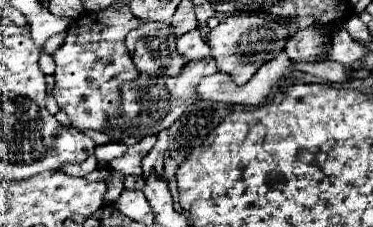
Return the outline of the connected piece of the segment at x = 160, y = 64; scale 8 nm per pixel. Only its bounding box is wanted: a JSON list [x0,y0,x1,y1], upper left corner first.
[126,23,186,77]

